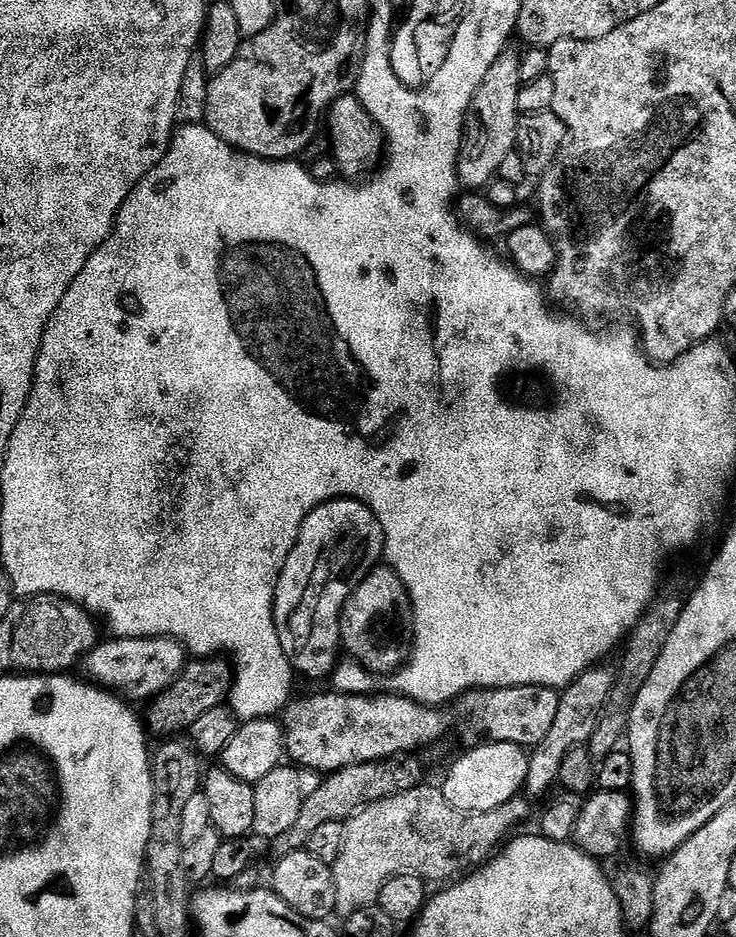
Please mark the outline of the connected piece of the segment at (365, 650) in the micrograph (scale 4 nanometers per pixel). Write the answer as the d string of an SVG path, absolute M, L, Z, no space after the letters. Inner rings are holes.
M377 566L350 594L340 615L340 642L345 653L352 655L373 677L387 677L404 667L410 655L412 603L404 583L387 566Z

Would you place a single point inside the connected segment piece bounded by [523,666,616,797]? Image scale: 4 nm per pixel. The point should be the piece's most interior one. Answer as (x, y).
(581, 703)

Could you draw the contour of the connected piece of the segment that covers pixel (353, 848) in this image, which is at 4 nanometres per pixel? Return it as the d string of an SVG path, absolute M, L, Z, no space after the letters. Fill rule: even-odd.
M421 786L366 806L344 824L342 854L338 854L338 862L331 864L337 913L347 918L358 910L373 907L379 901L382 886L386 886L390 878L398 878L402 874L414 874L426 882L452 882L471 873L481 867L517 831L515 828L528 816L527 802L527 799L517 798L502 806L494 806L494 810L463 812L446 802L439 787Z

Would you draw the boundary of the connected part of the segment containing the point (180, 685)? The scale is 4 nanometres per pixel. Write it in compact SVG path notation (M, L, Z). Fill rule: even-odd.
M192 658L185 663L184 673L160 696L147 705L146 728L153 737L167 742L187 733L198 722L201 714L221 707L232 695L234 668L224 658ZM153 732L153 733L152 733ZM184 732L184 733L180 733Z

